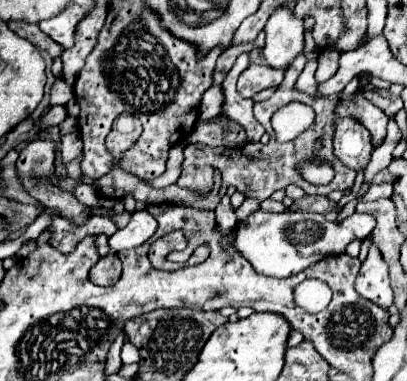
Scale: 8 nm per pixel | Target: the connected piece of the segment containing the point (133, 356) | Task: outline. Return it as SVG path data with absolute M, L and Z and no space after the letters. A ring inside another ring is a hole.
M130 342L124 343L121 349L121 359L124 364L139 363L139 350Z

